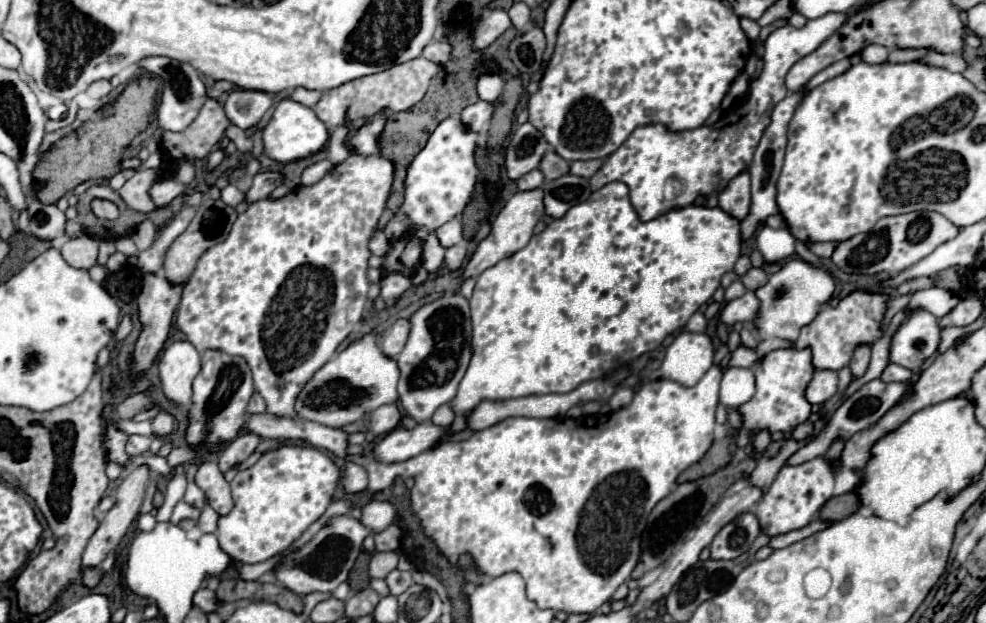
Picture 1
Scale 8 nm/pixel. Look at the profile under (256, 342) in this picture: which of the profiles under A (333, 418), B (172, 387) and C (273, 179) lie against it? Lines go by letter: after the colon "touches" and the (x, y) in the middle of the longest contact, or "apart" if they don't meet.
A: touches (307, 381)
B: touches (192, 345)
C: touches (256, 200)

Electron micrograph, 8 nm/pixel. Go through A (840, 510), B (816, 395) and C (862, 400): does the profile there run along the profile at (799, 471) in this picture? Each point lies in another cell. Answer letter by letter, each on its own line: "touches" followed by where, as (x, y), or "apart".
A: touches (824, 505)
B: apart
C: touches (805, 461)

